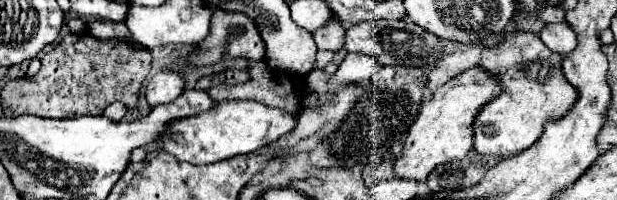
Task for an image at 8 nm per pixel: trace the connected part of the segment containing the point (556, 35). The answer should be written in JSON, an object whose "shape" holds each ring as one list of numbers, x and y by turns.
{"shape":[[548,23,548,25,544,25,544,29,538,33,538,37,540,37,540,41,542,41,548,49,552,49,552,51,556,51,556,53,560,53,560,55,570,53,570,51,574,49,574,45,576,45,576,35,574,35,574,31,568,27,568,23]]}

